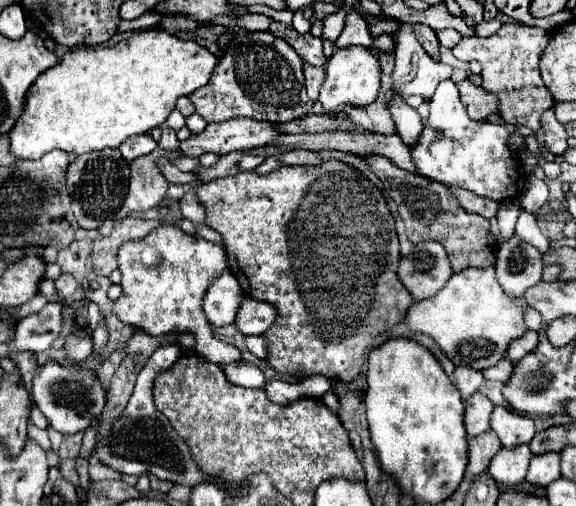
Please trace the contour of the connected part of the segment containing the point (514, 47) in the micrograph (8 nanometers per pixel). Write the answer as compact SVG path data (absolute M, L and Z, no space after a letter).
M507 23L501 29L487 37L463 37L455 47L453 55L459 61L475 59L481 63L483 87L493 91L501 103L501 117L509 125L523 125L533 131L539 129L539 119L553 105L553 97L547 91L541 75L539 75L539 55L545 51L549 43L549 33L539 27L529 27L521 23Z

